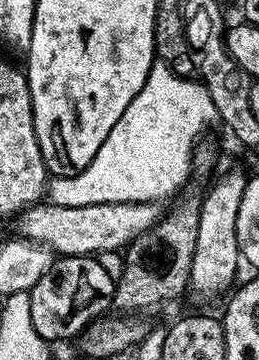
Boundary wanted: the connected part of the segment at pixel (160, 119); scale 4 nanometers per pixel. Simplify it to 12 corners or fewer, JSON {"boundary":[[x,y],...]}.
{"boundary":[[154,62],[55,205],[156,203],[186,186],[215,105]]}

